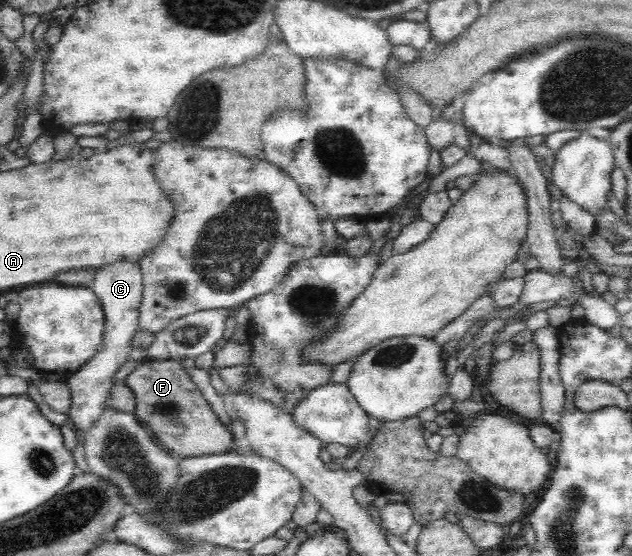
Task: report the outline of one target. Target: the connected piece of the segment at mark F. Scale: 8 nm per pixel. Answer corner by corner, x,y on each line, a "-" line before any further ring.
145,360
138,363
136,369
127,376
124,382
133,390
136,407
135,414
138,422
150,431
158,445
175,457
194,457
234,454
234,434
228,426
224,425
220,417
212,410
202,392
196,388
188,372
182,370
178,360

